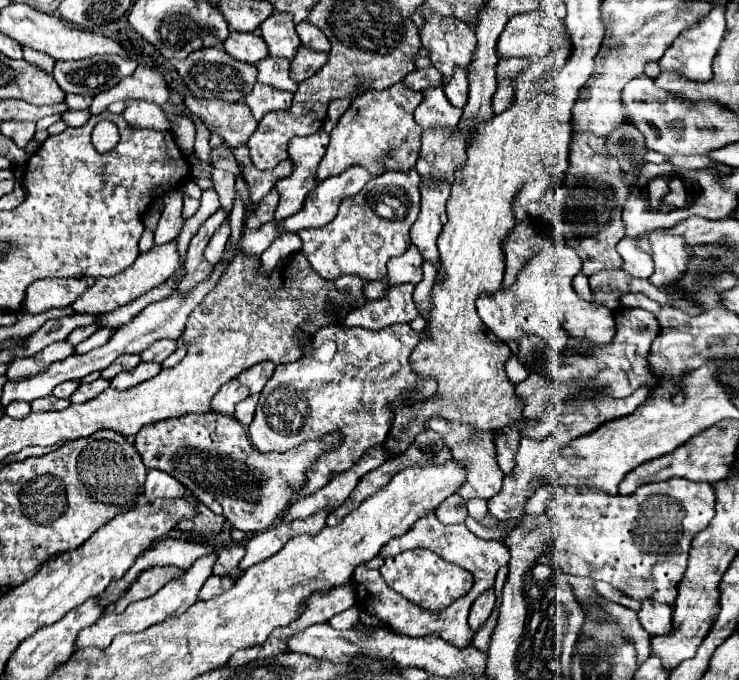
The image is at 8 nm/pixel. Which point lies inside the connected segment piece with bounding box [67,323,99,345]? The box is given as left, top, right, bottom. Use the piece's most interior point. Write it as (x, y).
(80, 333)

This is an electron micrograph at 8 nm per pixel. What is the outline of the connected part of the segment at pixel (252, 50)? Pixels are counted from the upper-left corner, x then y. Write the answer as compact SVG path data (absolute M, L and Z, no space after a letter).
M231 33L223 47L231 57L247 63L257 63L269 57L267 43L255 33Z

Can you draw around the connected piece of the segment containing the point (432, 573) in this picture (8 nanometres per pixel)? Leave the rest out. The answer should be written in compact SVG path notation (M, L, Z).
M413 549L413 551L403 551L395 557L387 557L381 567L381 575L385 583L391 589L395 589L399 595L431 611L445 609L449 601L463 597L473 585L473 575L469 571L443 561L439 555L435 555L429 549Z

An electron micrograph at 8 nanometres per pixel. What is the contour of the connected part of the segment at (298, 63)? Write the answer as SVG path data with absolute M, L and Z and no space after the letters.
M301 45L299 53L291 61L291 77L297 83L301 83L307 77L315 75L327 61L329 61L329 53L319 53L319 51L313 51L313 49Z

